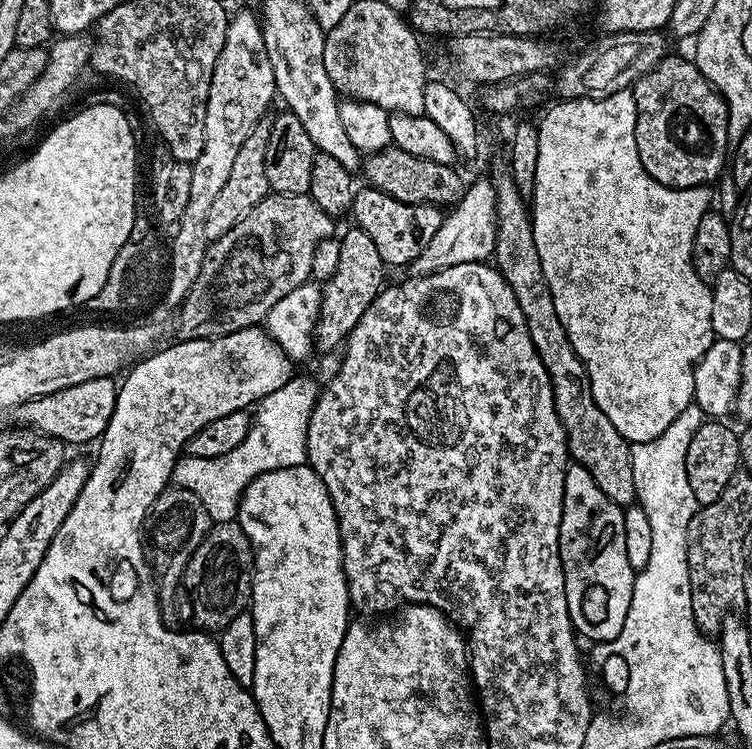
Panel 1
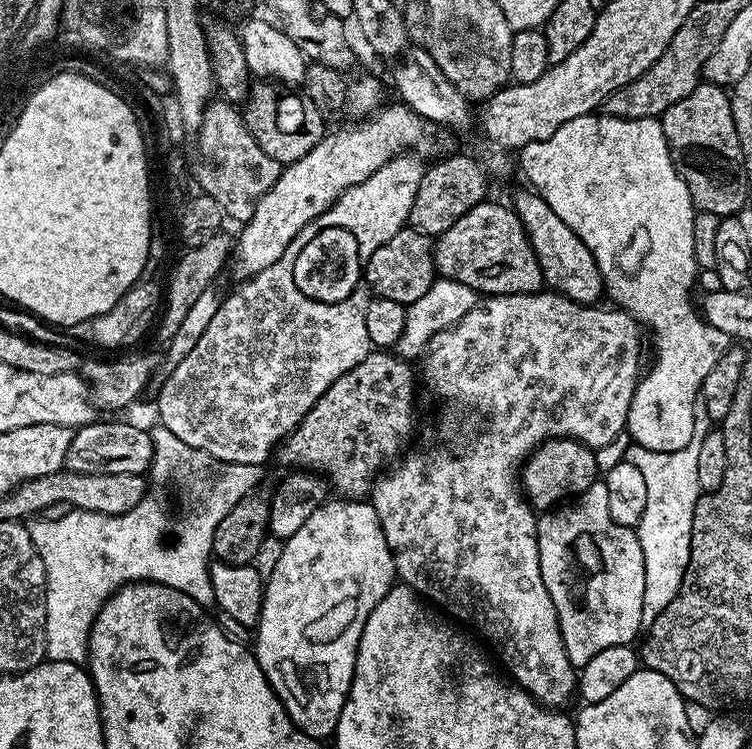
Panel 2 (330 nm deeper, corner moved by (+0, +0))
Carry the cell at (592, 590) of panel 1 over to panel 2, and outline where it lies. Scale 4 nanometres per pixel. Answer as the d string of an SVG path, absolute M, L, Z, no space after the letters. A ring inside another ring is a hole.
M603 482L591 484L582 495L575 497L571 502L557 507L555 510L545 511L537 519L536 537L538 538L538 550L540 551L542 582L546 582L546 590L554 602L554 610L558 614L558 622L560 623L562 642L566 646L566 654L570 658L570 662L582 666L586 662L590 662L590 658L594 658L594 654L599 654L602 650L609 649L610 646L632 644L635 641L635 636L638 635L637 637L639 637L642 632L642 610L644 609L644 591L646 590L646 570L642 558L642 546L633 529L618 526L618 522L614 522L614 518L610 518L610 498L606 495L606 486Z

